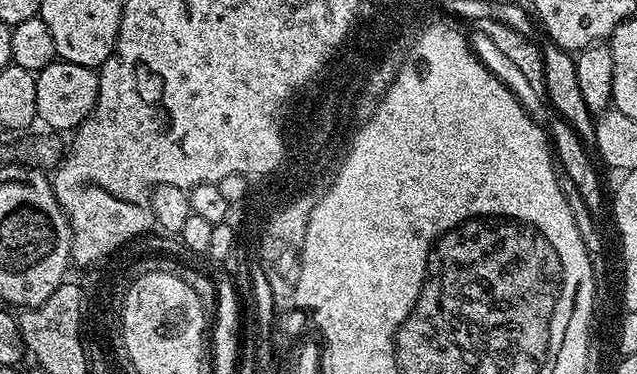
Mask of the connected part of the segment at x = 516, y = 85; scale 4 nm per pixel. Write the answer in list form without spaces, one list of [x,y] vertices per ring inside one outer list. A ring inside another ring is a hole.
[[[480,19],[476,22],[476,26],[482,30],[489,30],[488,34],[494,42],[492,54],[484,54],[482,58],[487,68],[513,92],[518,103],[525,108],[535,123],[546,130],[557,124],[561,118],[551,109],[546,98],[547,88],[544,84],[541,49],[520,36],[517,29],[506,26],[500,21]]]

